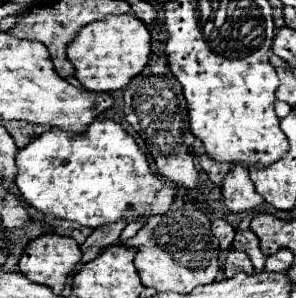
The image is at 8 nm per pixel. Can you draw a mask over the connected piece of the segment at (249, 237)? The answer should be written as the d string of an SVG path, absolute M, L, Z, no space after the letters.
M236 230L232 248L234 248L234 250L242 250L242 252L246 252L246 254L250 256L250 260L252 260L256 272L262 272L262 270L264 270L266 256L260 252L258 236L256 236L252 230Z

